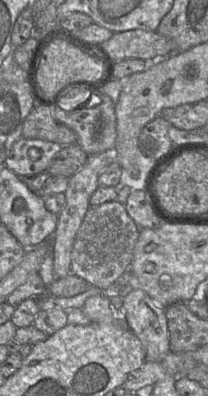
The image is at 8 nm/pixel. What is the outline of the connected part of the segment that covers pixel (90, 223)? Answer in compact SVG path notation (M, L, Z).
M119 201L90 206L79 227L71 252L71 273L104 290L131 265L140 228Z

